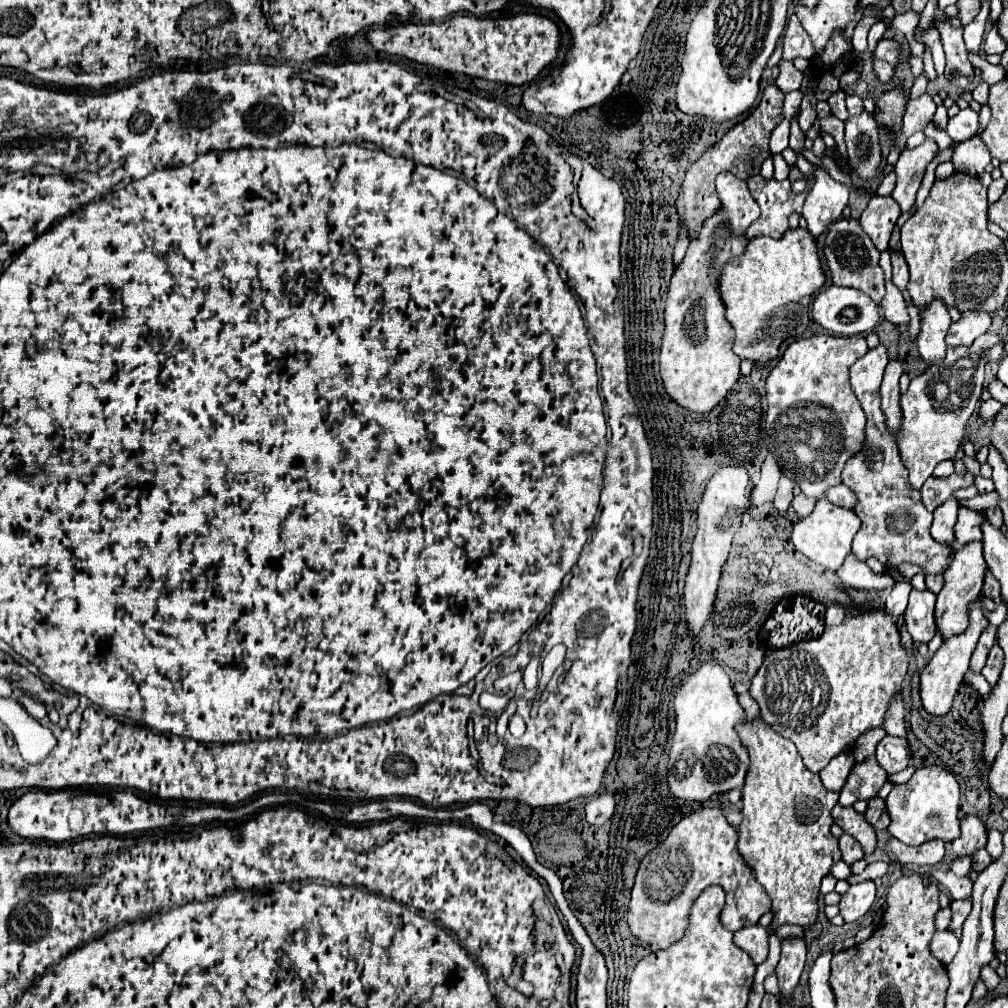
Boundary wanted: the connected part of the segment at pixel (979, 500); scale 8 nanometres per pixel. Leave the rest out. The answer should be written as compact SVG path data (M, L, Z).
M995 492L979 494L971 500L959 500L959 506L965 506L965 508L990 508L997 504L997 494Z

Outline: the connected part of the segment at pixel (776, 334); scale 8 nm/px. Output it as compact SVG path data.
M803 228L787 230L783 238L767 238L759 236L747 242L745 252L741 256L735 256L733 260L727 260L727 264L721 270L721 276L717 278L717 290L725 306L725 318L735 330L735 342L733 352L751 362L771 362L779 354L779 346L789 340L805 334L809 328L809 300L815 292L819 292L825 284L825 274L821 270L821 262L817 256L817 244L811 238L811 234Z

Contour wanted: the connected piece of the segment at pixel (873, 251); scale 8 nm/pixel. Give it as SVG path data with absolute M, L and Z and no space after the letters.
M841 218L835 224L831 224L827 234L825 234L825 240L823 240L823 254L825 254L827 268L831 272L831 282L835 286L845 284L845 286L853 286L857 290L863 290L877 304L883 300L885 280L883 280L883 270L879 268L881 252L877 252L877 248L873 246L871 238L863 232L859 220L855 220L855 218Z

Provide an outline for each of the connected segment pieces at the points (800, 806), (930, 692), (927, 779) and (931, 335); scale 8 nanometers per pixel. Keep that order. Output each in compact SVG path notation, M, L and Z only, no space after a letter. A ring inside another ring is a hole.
M761 718L743 720L741 724L735 726L735 730L739 738L743 740L749 760L751 760L747 768L745 784L741 790L743 822L737 828L739 832L737 850L743 856L745 864L751 866L757 882L767 890L769 898L773 900L775 918L773 918L771 932L775 932L775 928L781 924L799 924L805 928L813 924L817 918L817 898L819 898L821 878L827 876L831 866L841 860L837 838L829 832L833 824L831 808L837 804L839 796L837 792L831 792L821 784L819 774L807 772L795 744L779 736Z
M977 600L975 604L971 604L967 632L963 632L963 636L953 636L951 640L943 642L943 646L935 652L935 656L931 658L931 662L925 666L925 670L919 676L921 706L931 716L943 716L949 712L953 696L957 694L957 688L963 682L963 674L969 670L969 660L971 660L971 654L975 650L975 644L977 644L983 628L987 626L987 618L983 616L983 606L987 606L985 600Z
M927 766L917 770L905 784L899 784L889 792L885 804L891 818L887 830L903 844L921 846L933 838L951 842L959 836L959 784L955 776L941 766ZM933 818L939 818L939 826L933 826Z
M935 298L927 308L921 310L921 332L917 336L917 348L923 360L929 364L937 364L937 360L943 360L947 344L947 328L951 326L951 316L947 312L947 306L943 300Z

